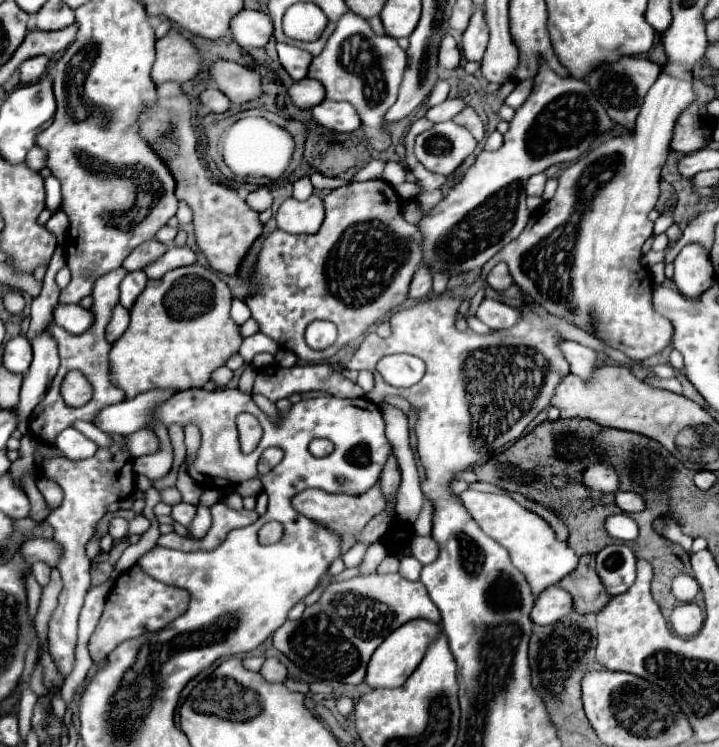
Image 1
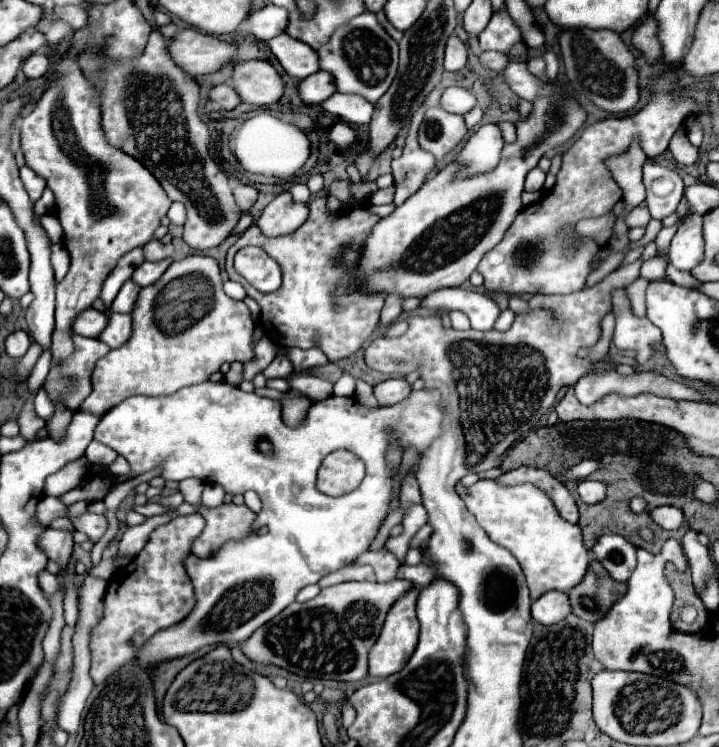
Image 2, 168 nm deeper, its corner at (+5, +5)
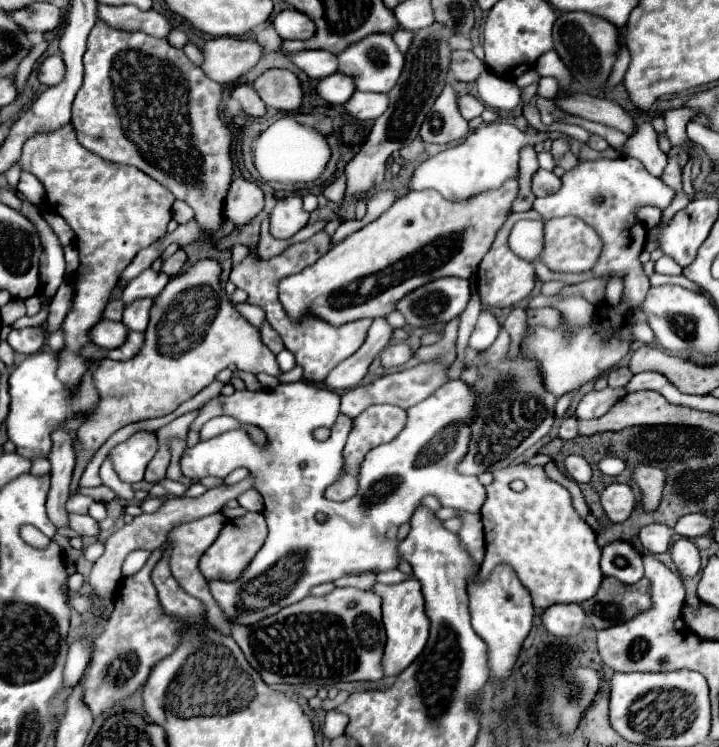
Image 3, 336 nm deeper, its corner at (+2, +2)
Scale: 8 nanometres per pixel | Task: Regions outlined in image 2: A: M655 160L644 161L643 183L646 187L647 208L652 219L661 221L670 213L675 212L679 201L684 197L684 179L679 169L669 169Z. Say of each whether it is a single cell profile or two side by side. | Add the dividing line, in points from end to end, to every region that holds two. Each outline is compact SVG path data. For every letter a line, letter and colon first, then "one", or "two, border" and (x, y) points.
A: one

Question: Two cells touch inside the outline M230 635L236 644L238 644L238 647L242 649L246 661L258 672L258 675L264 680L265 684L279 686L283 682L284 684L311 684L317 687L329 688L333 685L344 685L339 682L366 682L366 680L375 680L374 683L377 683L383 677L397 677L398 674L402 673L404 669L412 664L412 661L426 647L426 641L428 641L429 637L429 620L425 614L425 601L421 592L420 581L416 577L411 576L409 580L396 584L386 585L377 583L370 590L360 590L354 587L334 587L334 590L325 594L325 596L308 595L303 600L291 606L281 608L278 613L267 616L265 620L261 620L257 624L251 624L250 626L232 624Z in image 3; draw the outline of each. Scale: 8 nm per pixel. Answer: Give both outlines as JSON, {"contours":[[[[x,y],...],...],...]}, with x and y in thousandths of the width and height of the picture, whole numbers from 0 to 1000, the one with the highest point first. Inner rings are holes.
{"contours":[[[[572,771],[563,779],[544,783],[524,780],[516,788],[527,795],[531,803],[531,830],[537,851],[537,863],[530,882],[533,906],[549,908],[586,876],[595,858],[597,830],[591,822],[586,782],[579,772]]],[[[465,786],[452,798],[428,797],[421,803],[391,814],[387,821],[371,825],[357,835],[321,837],[321,853],[337,869],[342,885],[359,900],[369,916],[433,916],[458,921],[473,918],[471,913],[509,913],[533,909],[530,882],[537,863],[533,841],[531,803],[517,788],[501,790],[492,786]]]]}

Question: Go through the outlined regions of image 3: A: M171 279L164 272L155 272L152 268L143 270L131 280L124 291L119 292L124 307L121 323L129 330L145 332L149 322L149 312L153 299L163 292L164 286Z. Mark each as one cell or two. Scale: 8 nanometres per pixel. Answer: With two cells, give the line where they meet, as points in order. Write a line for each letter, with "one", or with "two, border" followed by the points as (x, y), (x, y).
A: two, border (152, 299), (150, 297), (143, 297), (125, 304)

